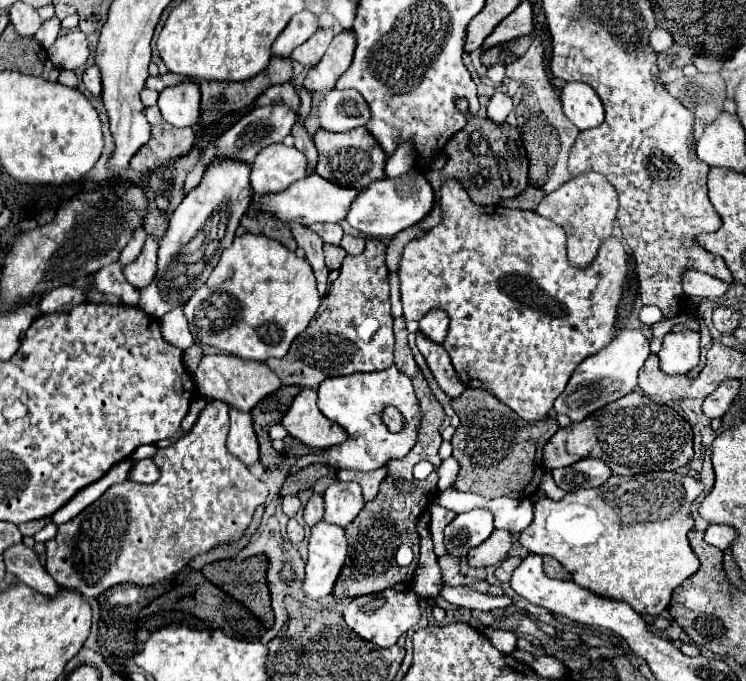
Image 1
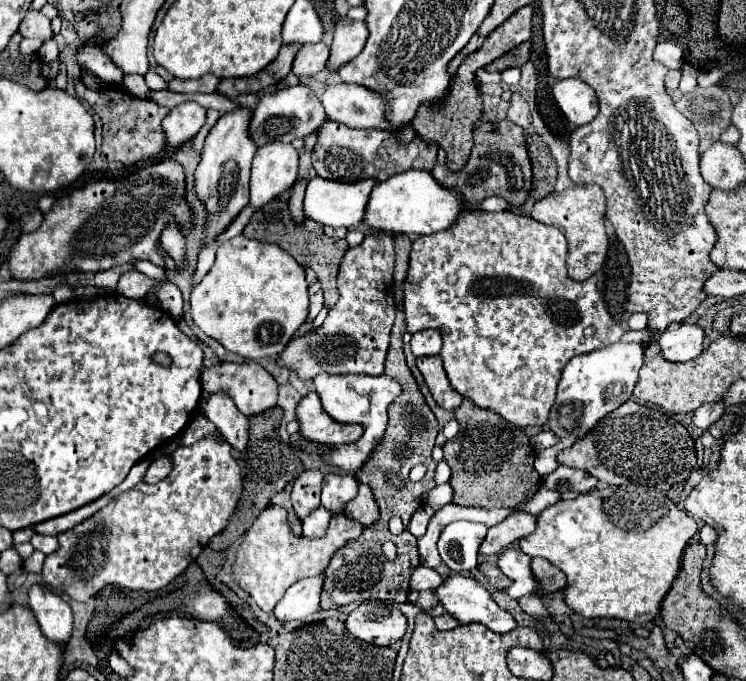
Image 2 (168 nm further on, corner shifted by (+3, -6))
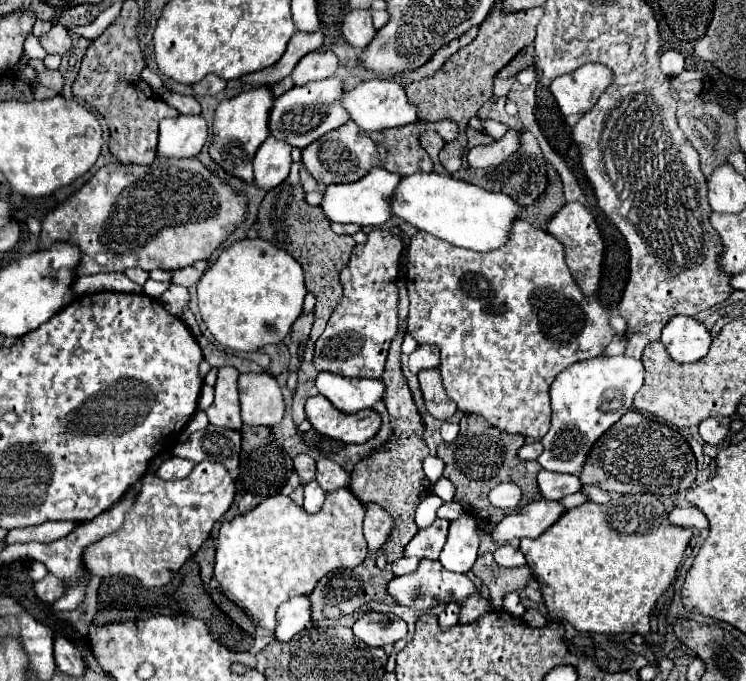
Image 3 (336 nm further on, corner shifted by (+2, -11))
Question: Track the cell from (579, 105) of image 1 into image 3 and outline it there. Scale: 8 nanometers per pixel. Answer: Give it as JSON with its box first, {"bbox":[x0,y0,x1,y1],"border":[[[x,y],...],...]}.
{"bbox":[550,63,612,117],"border":[[[588,63],[576,69],[574,73],[560,75],[552,81],[550,91],[558,101],[564,117],[588,113],[604,87],[612,83],[612,71],[600,63]]]}

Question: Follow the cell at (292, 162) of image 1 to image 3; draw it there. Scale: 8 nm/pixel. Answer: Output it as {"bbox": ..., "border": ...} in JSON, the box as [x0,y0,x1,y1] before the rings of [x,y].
{"bbox":[254,137,292,191],"border":[[[268,137],[254,157],[254,181],[258,189],[270,191],[278,187],[290,173],[292,147],[284,141]]]}

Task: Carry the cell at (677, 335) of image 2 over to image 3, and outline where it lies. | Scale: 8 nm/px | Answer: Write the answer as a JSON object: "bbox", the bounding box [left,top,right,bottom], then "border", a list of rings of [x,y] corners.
{"bbox":[660,315,712,363],"border":[[[686,315],[672,317],[664,327],[660,341],[664,343],[668,355],[678,363],[700,361],[712,343],[708,329],[694,317]]]}

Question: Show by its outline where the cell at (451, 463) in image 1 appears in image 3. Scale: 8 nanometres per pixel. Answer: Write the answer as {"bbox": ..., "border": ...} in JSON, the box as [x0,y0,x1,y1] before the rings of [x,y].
{"bbox":[438,501,464,521],"border":[[[456,501],[444,503],[444,505],[438,509],[438,517],[448,517],[450,521],[458,519],[462,513],[464,513],[464,509],[462,509],[462,505],[460,505],[460,503],[456,503]]]}

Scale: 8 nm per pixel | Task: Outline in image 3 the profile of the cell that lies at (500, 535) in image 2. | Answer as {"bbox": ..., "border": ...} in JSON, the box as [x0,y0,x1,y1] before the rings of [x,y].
{"bbox":[492,501,564,545],"border":[[[534,501],[524,505],[518,513],[506,515],[492,531],[492,541],[496,545],[510,543],[514,539],[532,537],[536,539],[542,535],[552,523],[558,521],[558,517],[564,513],[564,507],[558,501]]]}

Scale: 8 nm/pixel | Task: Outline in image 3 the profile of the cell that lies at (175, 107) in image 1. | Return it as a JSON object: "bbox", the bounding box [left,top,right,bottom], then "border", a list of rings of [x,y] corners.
{"bbox":[156,115,208,159],"border":[[[178,115],[176,119],[162,119],[156,157],[176,157],[176,159],[196,157],[204,147],[206,137],[208,137],[208,127],[202,115]]]}

